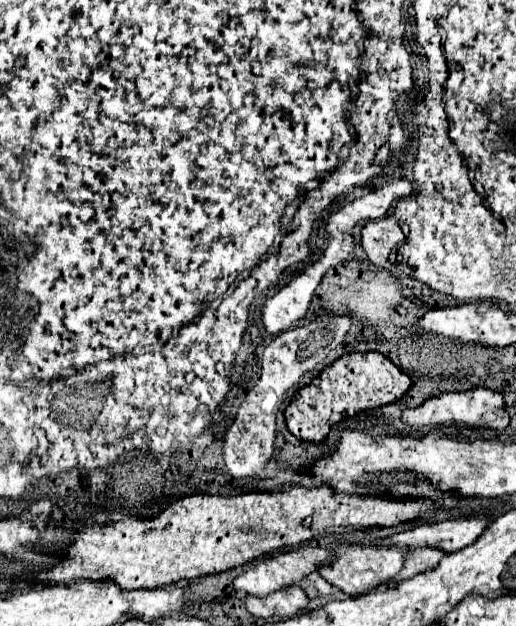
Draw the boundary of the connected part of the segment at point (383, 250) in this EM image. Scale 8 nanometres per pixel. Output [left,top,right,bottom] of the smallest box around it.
[360,217,404,269]

